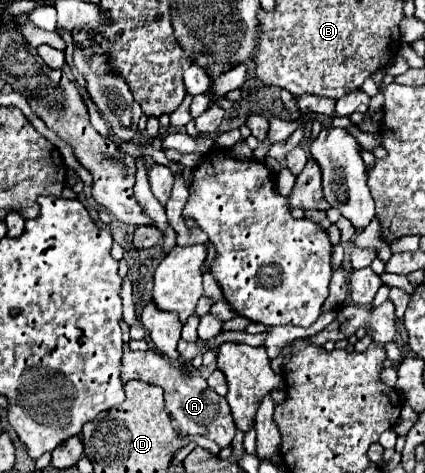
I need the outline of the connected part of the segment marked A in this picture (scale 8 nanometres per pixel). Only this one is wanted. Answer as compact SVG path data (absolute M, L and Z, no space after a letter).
M126 350L124 358L122 358L122 380L142 380L154 386L164 388L164 400L166 400L166 408L170 418L176 422L180 434L184 436L206 436L210 440L214 440L220 448L230 446L232 438L234 438L234 420L230 414L230 406L226 402L226 398L222 398L220 394L212 392L210 386L206 384L206 380L202 376L190 376L184 370L172 366L172 362L168 358L164 358L162 354L154 352L154 350L146 350L146 352L132 352Z

